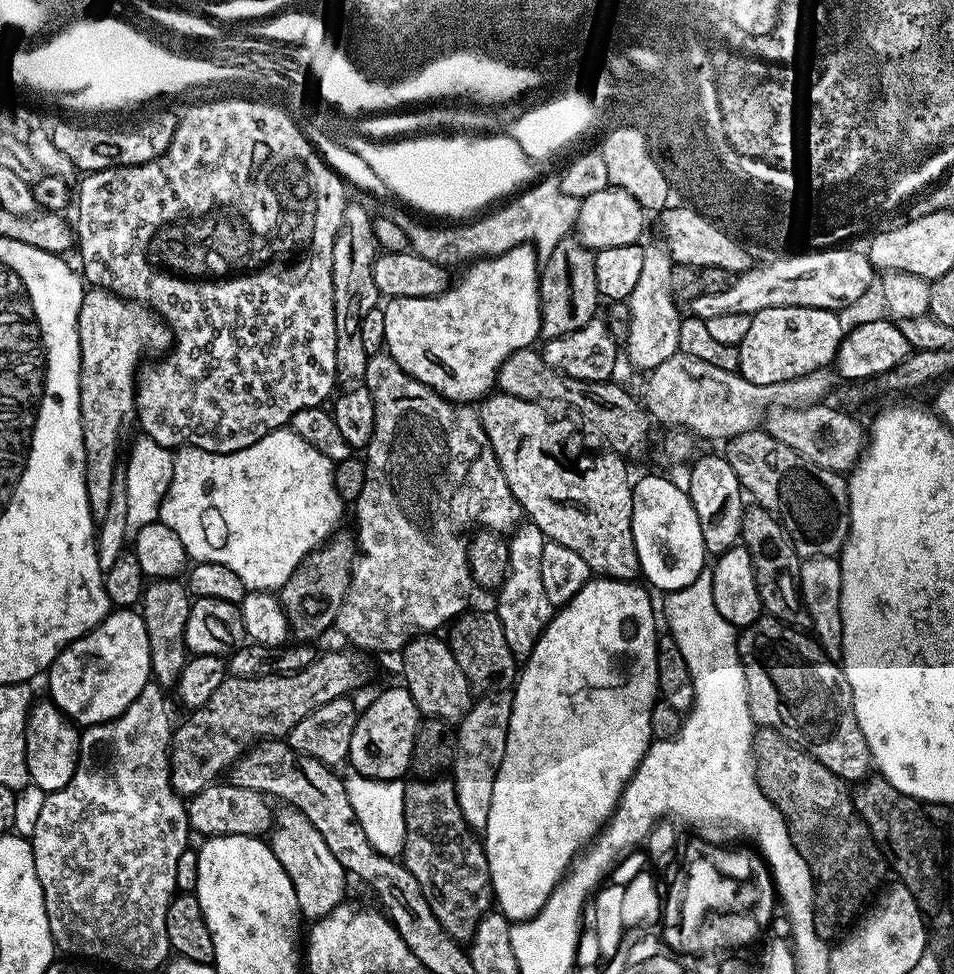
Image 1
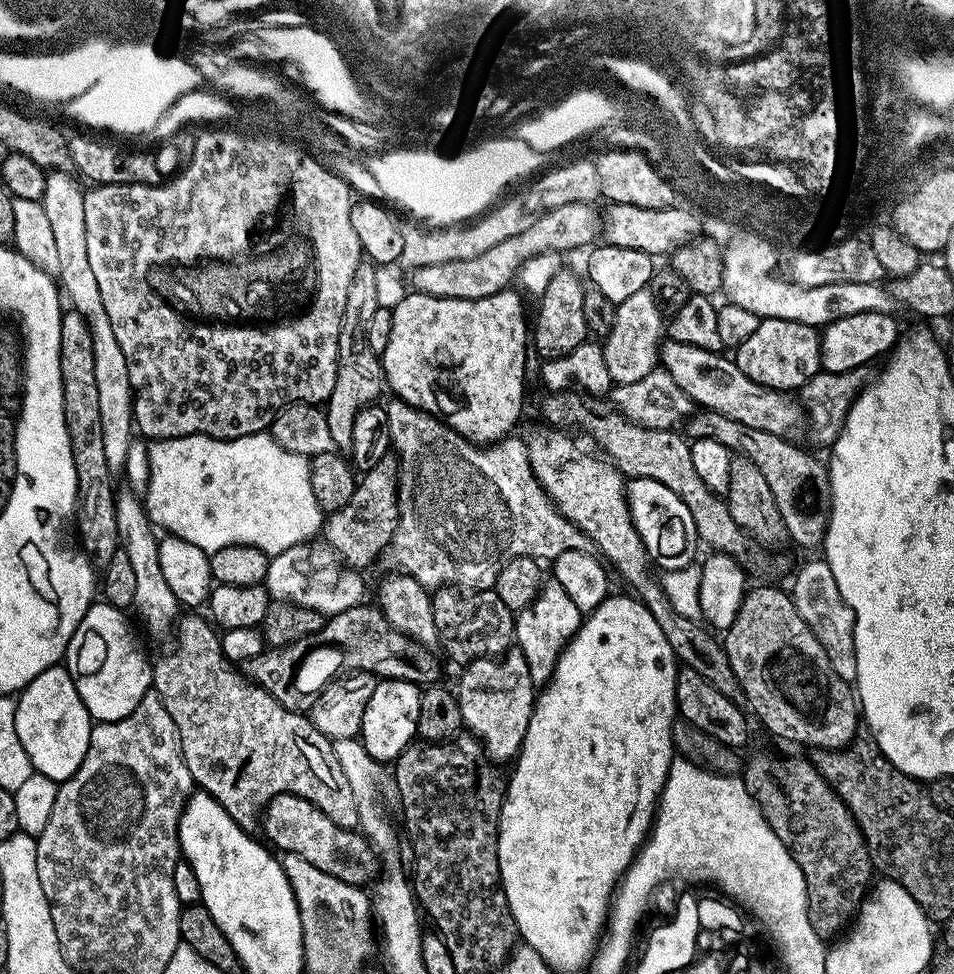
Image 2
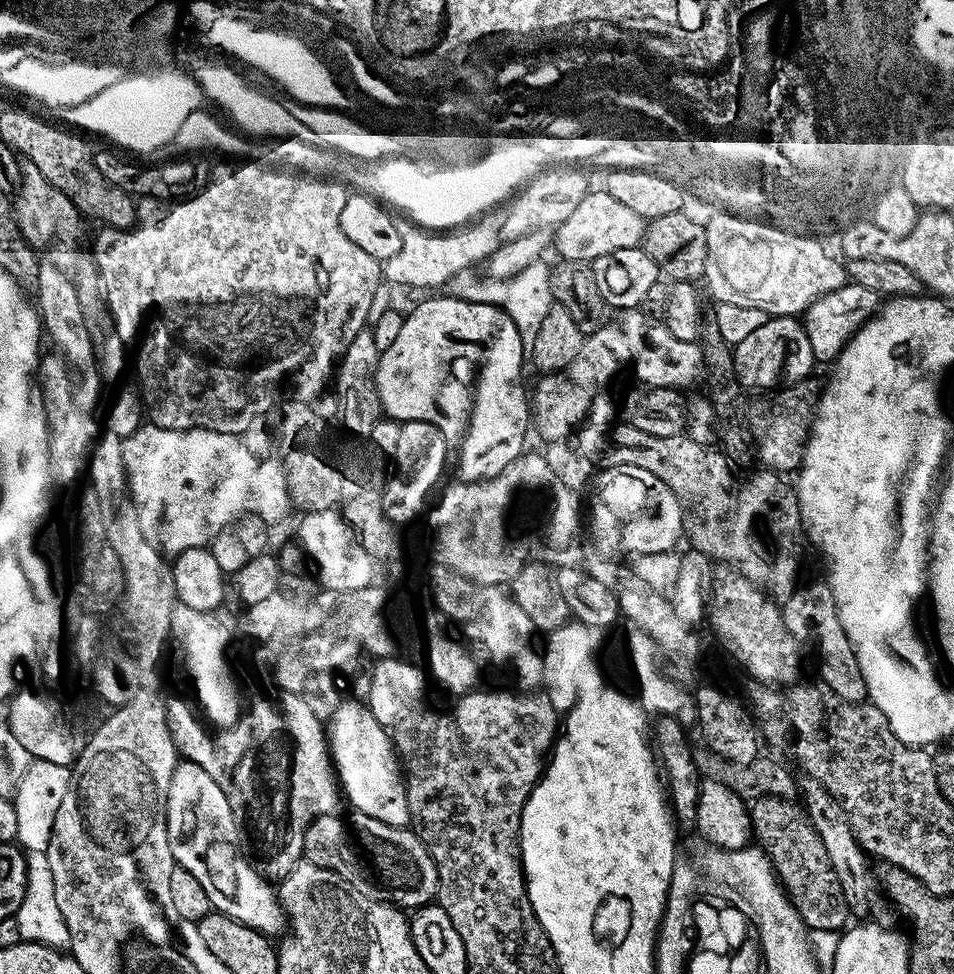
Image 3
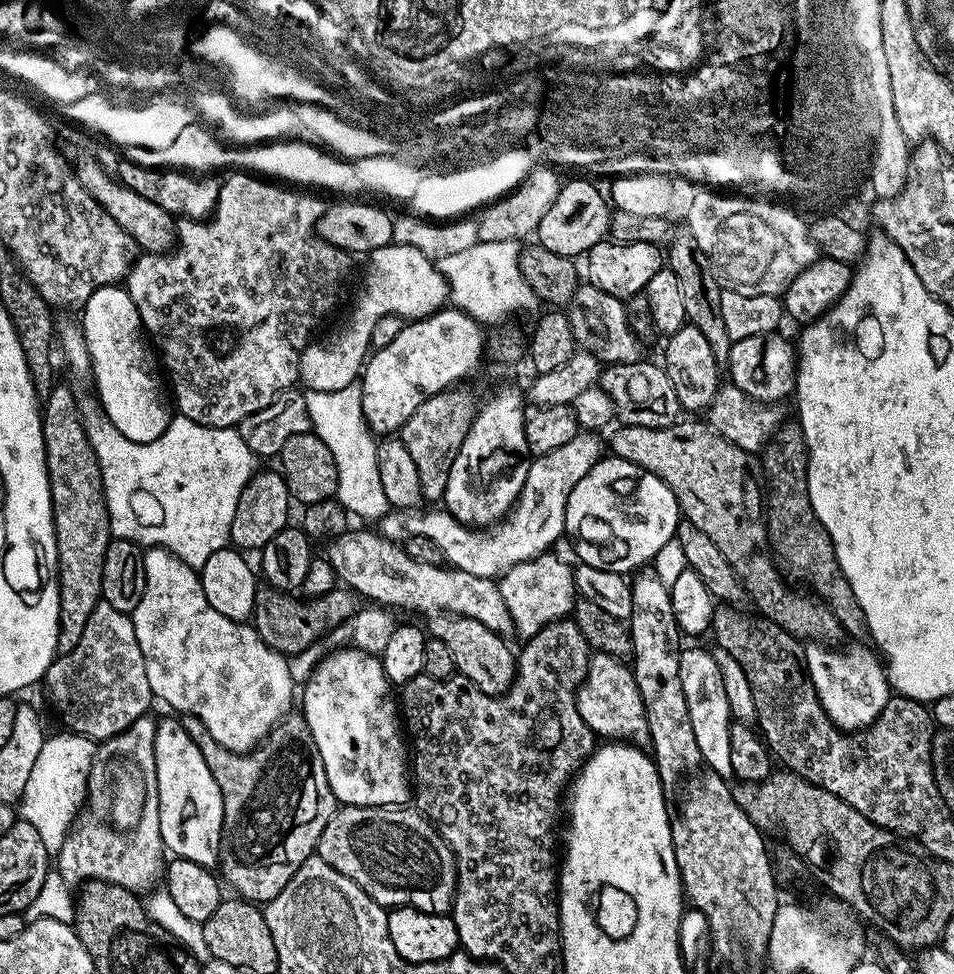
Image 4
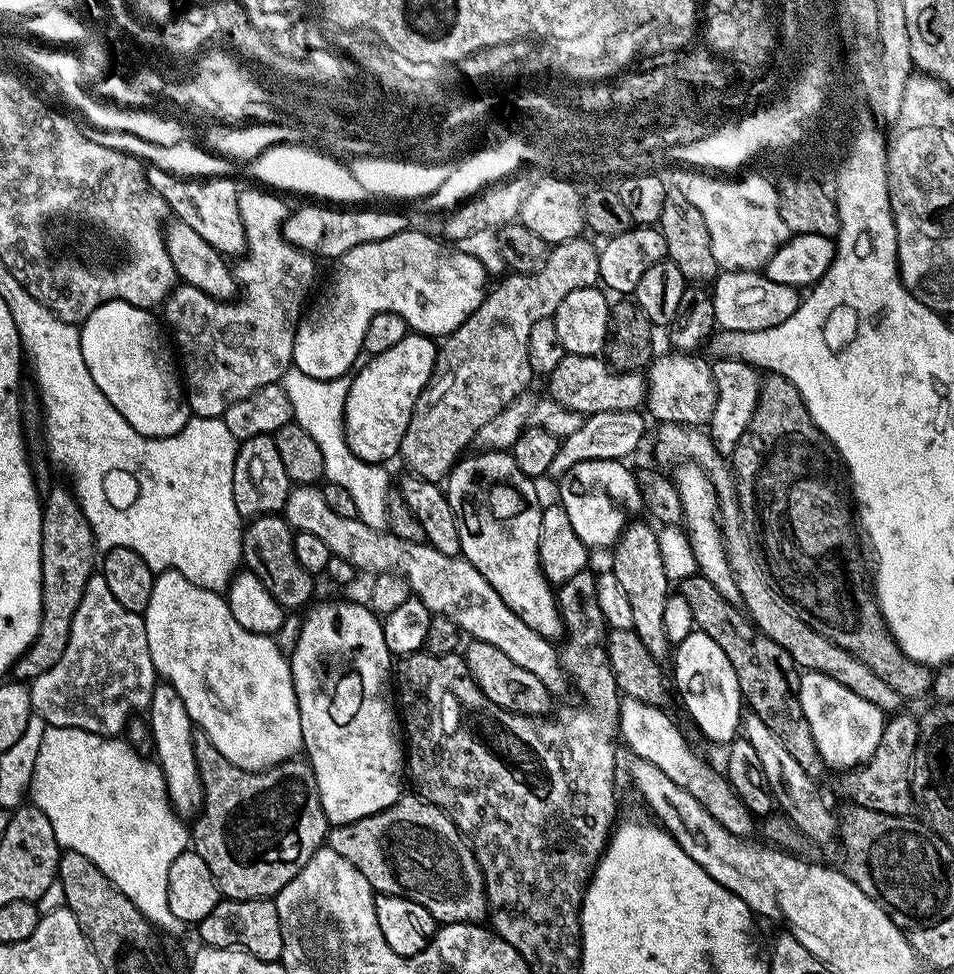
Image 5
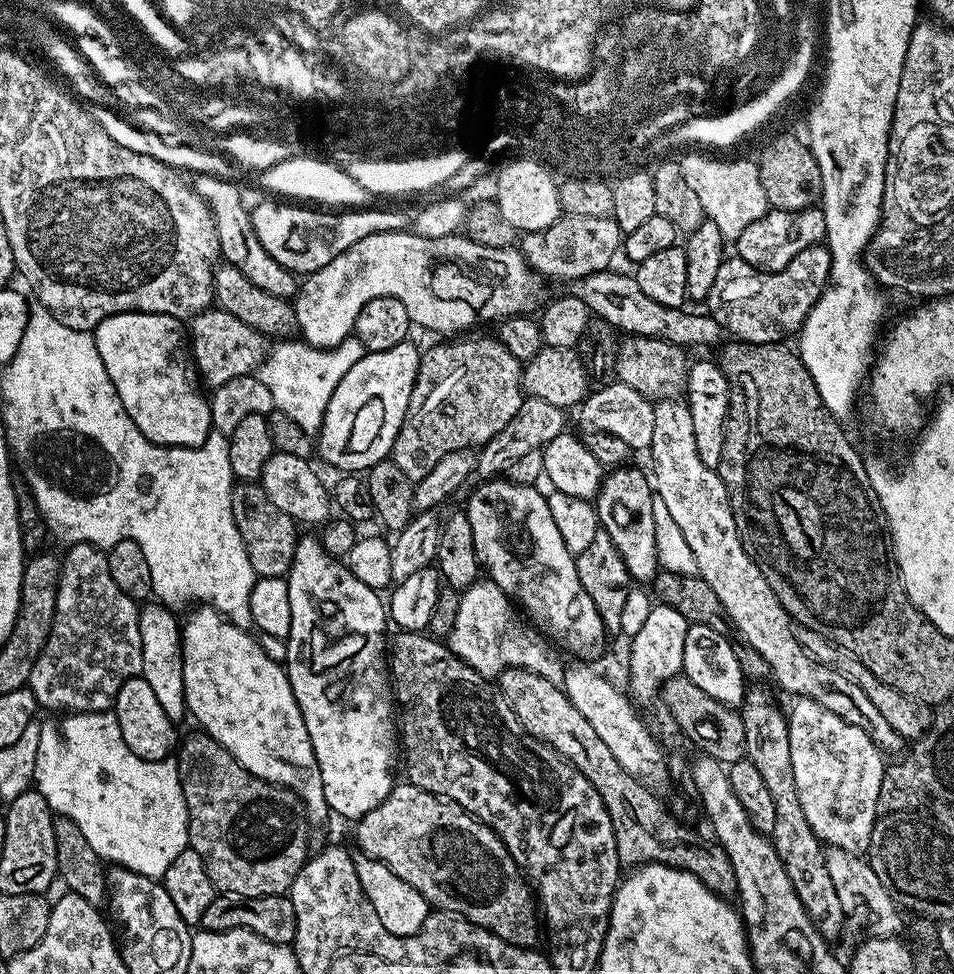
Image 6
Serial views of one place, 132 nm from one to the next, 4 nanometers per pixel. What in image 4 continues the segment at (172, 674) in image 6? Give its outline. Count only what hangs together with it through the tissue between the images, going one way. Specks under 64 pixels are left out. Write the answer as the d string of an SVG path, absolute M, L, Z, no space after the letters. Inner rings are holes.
M183 719L160 720L154 736L154 766L158 770L158 818L165 849L173 857L198 862L198 866L215 869L220 862L220 839L224 833L224 807L218 782L186 734Z

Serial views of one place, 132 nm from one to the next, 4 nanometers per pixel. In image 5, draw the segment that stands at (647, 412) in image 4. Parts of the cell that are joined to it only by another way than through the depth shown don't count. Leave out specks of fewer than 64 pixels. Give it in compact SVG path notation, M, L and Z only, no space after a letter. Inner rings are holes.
M565 354L562 362L546 378L547 395L584 417L600 411L632 411L643 409L648 398L648 381L643 371L618 372L600 356L570 356Z

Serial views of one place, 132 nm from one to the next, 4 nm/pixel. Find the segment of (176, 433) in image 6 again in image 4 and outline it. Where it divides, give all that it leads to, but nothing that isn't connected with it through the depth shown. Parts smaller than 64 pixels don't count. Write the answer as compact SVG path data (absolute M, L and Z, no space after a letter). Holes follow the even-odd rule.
M108 284L104 288L94 290L94 294L90 294L90 298L82 305L82 312L84 312L84 320L82 319L82 327L84 330L84 337L86 338L86 350L90 354L90 362L92 363L92 370L90 373L90 380L96 383L96 392L100 395L100 401L98 401L99 407L102 409L105 416L108 417L108 421L119 430L126 438L130 438L130 442L138 442L139 444L145 444L146 442L154 442L154 438L158 438L163 432L168 429L168 423L172 421L173 413L168 412L170 410L169 401L164 401L164 394L166 398L166 388L160 380L156 377L156 368L158 372L158 356L155 351L147 343L143 344L143 340L146 340L146 333L144 331L144 324L140 321L140 315L138 310L134 306L134 302L130 298L127 287L117 286L114 284Z

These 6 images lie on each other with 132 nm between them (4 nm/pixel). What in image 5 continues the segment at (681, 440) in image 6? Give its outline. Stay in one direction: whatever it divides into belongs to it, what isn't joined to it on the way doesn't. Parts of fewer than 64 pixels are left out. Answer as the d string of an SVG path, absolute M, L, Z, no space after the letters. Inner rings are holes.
M689 463L681 465L681 468L674 476L676 489L682 499L683 523L688 534L688 541L691 543L691 550L694 552L697 571L699 575L707 578L712 586L724 598L732 603L740 599L738 586L734 581L733 571L730 570L728 555L725 552L724 536L721 534L718 521L719 504L716 491L710 482L708 475L696 464Z

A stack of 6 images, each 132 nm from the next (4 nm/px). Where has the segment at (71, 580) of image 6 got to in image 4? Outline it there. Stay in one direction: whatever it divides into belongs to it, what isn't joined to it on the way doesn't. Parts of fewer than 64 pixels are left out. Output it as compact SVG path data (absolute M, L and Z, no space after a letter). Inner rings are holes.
M101 602L94 606L94 614L86 621L86 630L74 650L65 656L57 656L46 670L42 688L48 691L48 700L54 711L60 715L63 726L69 733L103 742L122 734L138 718L149 715L148 707L154 704L150 690L150 678L146 678L146 658L142 646L138 646L138 634L134 634L134 622L131 615Z

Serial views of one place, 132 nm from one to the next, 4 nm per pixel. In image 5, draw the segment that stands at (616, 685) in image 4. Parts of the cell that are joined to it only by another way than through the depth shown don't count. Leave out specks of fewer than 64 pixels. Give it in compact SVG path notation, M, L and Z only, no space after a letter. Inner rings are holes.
M621 699L619 739L628 743L633 757L650 762L650 766L658 766L658 770L662 770L662 774L666 774L666 778L670 778L670 782L675 782L690 794L694 794L694 798L698 798L698 802L702 802L706 811L719 824L726 826L726 830L730 830L730 834L745 838L751 837L754 817L730 786L727 775L720 770L715 772L688 745L687 738L676 729L675 722L662 709L663 707L647 704L645 700Z

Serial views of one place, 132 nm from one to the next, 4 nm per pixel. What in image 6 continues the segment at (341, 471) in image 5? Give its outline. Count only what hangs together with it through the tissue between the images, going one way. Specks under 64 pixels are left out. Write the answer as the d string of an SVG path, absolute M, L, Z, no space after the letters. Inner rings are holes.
M354 334L341 340L340 344L333 348L313 348L312 345L299 339L284 338L267 349L258 375L260 380L274 392L275 409L289 415L294 422L298 422L302 430L314 436L320 431L326 406L338 382L346 378L346 370L350 370L350 366L354 366L354 362L358 362L364 353L362 342Z

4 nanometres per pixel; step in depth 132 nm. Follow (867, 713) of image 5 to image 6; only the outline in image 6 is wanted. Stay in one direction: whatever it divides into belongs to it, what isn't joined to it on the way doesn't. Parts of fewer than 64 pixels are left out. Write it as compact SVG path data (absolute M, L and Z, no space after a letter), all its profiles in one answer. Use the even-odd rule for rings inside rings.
M796 698L787 709L788 733L790 734L790 766L794 766L794 786L798 790L798 802L802 802L802 814L825 845L857 854L867 853L872 827L878 815L875 807L878 788L882 783L886 760L882 752L858 726L842 721L836 714L814 700Z

